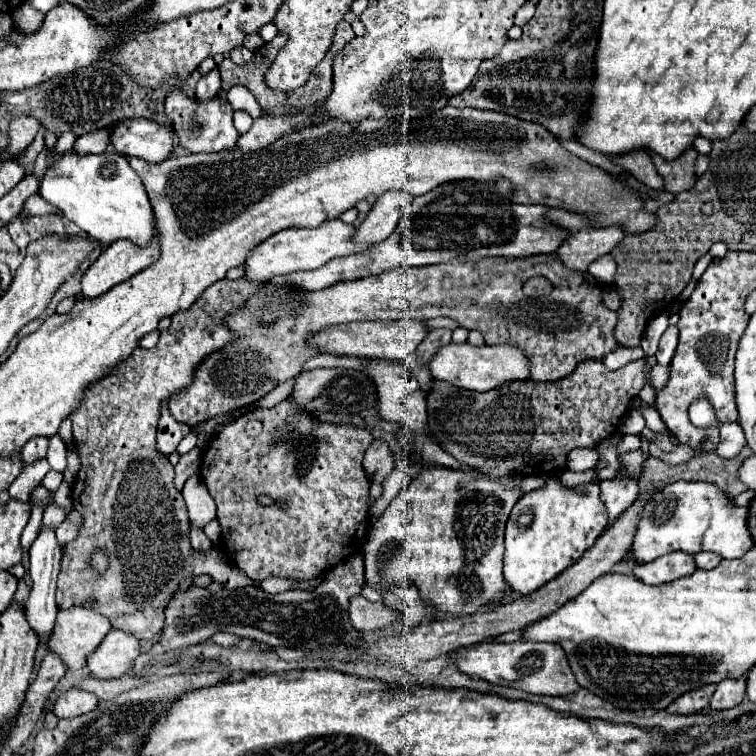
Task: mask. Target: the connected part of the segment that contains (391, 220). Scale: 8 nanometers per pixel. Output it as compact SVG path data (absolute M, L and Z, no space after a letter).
M385 192L381 198L377 198L365 220L355 228L357 234L353 236L353 242L383 242L397 228L403 214L411 208L411 200L413 198L403 192Z

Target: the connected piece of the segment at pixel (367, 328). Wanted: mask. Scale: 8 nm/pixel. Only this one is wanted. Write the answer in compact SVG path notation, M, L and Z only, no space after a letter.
M407 318L395 322L347 322L343 326L333 326L321 330L311 340L321 352L335 354L335 356L357 356L357 358L387 358L387 360L405 360L409 354L417 350L421 340L429 334L425 322Z

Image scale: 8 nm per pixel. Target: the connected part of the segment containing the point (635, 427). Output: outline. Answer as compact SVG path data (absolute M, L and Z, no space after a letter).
M639 410L630 411L624 418L620 429L624 434L637 434L642 432L646 422Z

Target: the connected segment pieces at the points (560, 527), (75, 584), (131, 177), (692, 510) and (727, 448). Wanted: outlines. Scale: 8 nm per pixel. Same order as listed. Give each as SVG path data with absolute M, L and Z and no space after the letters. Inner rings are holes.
M547 474L545 486L519 498L509 514L503 560L507 586L521 596L539 590L549 580L557 578L557 574L573 566L607 526L609 518L605 518L599 484L567 488L557 480L557 474Z
M221 280L209 286L189 310L181 310L181 314L173 314L171 326L161 332L161 338L155 348L143 350L137 348L129 362L117 366L109 378L97 382L97 386L89 386L89 394L85 394L85 402L81 402L81 410L73 410L73 442L77 454L81 458L81 470L73 482L73 508L85 518L83 528L77 538L71 540L65 548L61 560L61 572L57 580L57 608L71 606L87 606L93 604L99 614L109 618L111 626L123 632L133 634L139 640L153 640L161 634L165 622L165 602L171 592L185 590L193 584L193 578L199 574L211 576L223 588L241 590L253 586L249 576L241 574L237 566L229 562L221 552L215 550L215 558L211 552L197 552L189 544L189 516L183 496L173 486L173 468L169 468L169 460L165 454L159 454L155 448L155 432L159 422L159 404L161 398L169 398L173 392L189 386L193 382L195 368L199 362L223 348L233 340L233 332L223 326L223 320L245 304L245 300L265 284L245 282L245 280ZM95 548L107 548L111 556L111 566L105 574L95 574L89 566L89 556Z
M71 150L53 168L47 168L41 180L39 196L63 210L63 216L67 220L81 226L91 238L99 240L101 244L109 246L117 240L129 240L135 246L145 248L153 238L159 238L153 208L143 182L129 166L127 158L117 152L77 156Z
M673 482L667 484L663 490L659 490L653 500L647 502L645 510L641 512L641 520L637 522L637 532L633 536L633 544L629 548L631 558L637 564L643 562L651 562L663 554L671 554L671 552L687 552L687 554L699 554L703 550L715 552L721 558L741 558L751 546L753 540L749 538L749 528L747 528L747 508L739 508L733 506L729 496L723 494L721 490L717 490L717 486L707 484L707 482Z
M739 422L721 426L721 440L719 440L719 446L715 450L719 454L719 458L731 460L741 452L743 446L745 446L745 436L743 436Z

